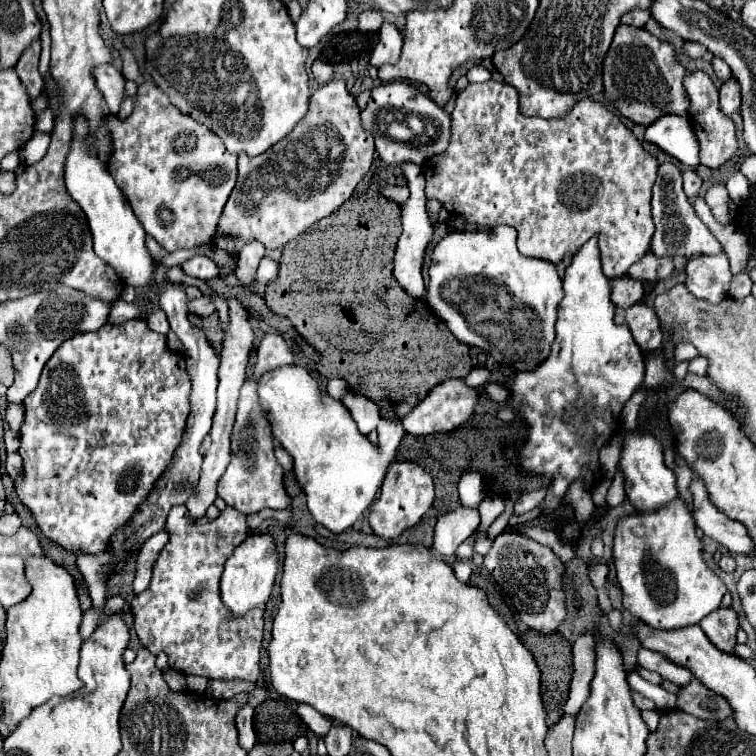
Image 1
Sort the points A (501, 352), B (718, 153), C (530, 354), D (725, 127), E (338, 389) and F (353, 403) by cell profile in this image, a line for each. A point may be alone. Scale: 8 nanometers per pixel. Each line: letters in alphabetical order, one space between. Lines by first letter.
A C
B D
E
F

